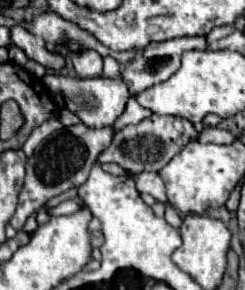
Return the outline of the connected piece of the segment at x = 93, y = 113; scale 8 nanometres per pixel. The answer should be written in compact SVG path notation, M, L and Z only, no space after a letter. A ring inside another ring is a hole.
M47 74L43 78L45 86L49 90L61 90L61 94L65 96L65 104L69 106L69 110L73 114L79 116L79 120L89 126L89 128L105 128L111 126L125 110L127 98L129 98L129 90L121 80L113 80L113 78L67 78L67 76L59 76L59 74Z

